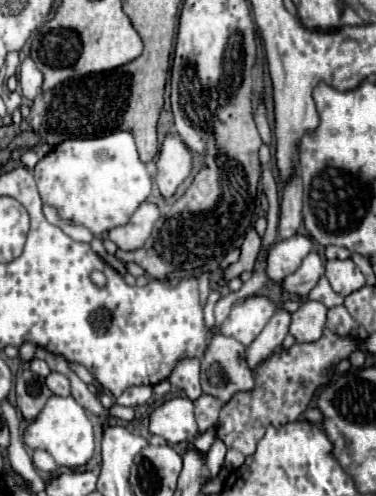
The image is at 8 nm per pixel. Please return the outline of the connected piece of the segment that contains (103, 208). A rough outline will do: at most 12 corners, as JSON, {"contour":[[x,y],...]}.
{"contour":[[130,132],[60,142],[42,202],[94,236],[152,192]]}

